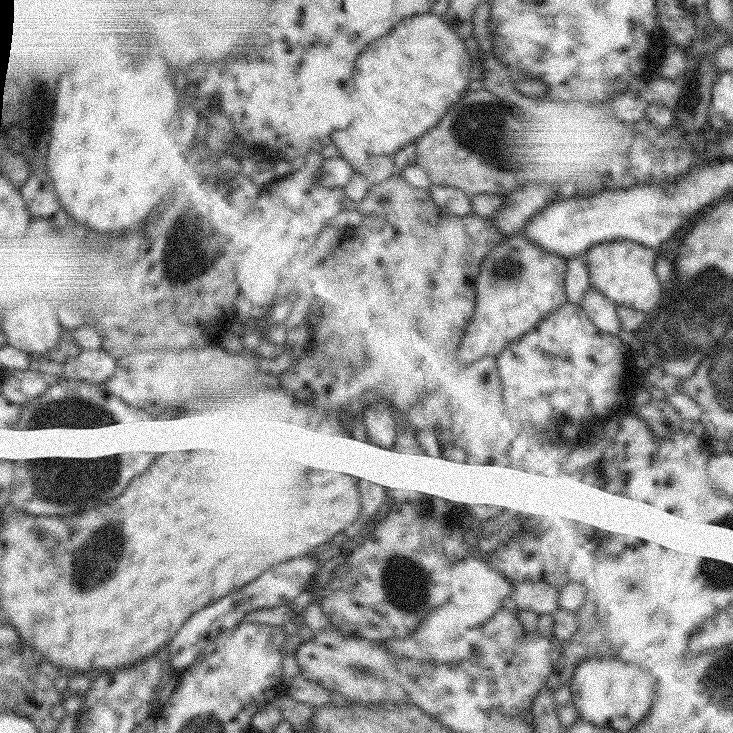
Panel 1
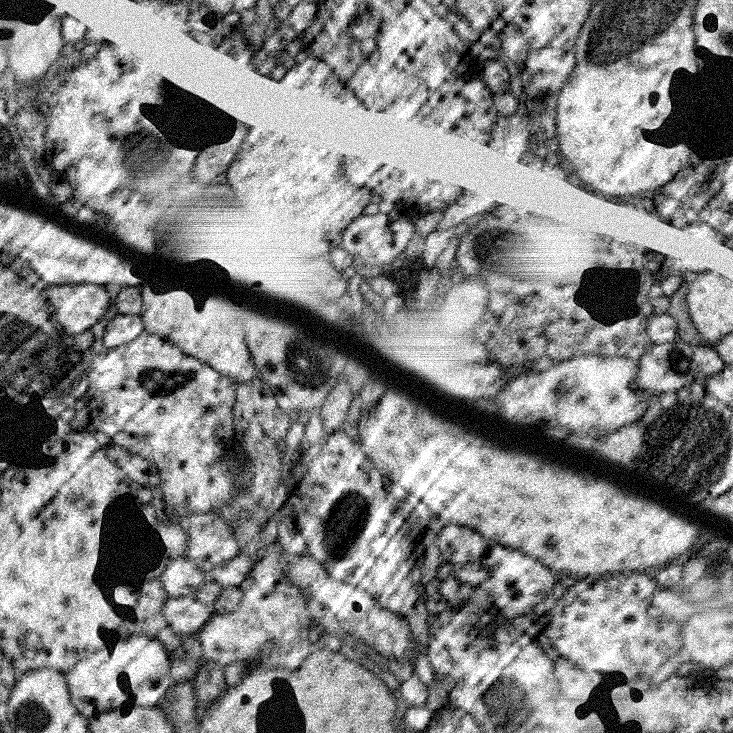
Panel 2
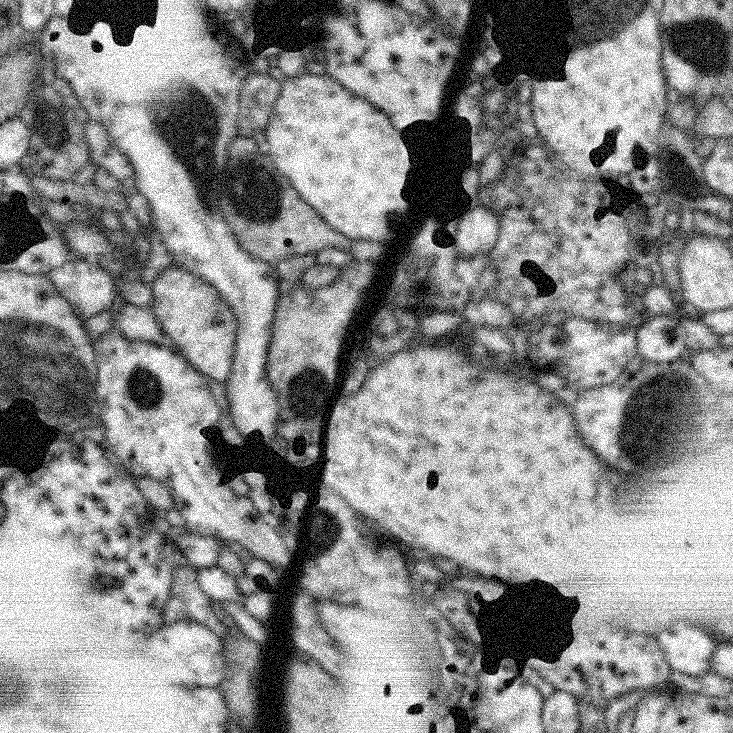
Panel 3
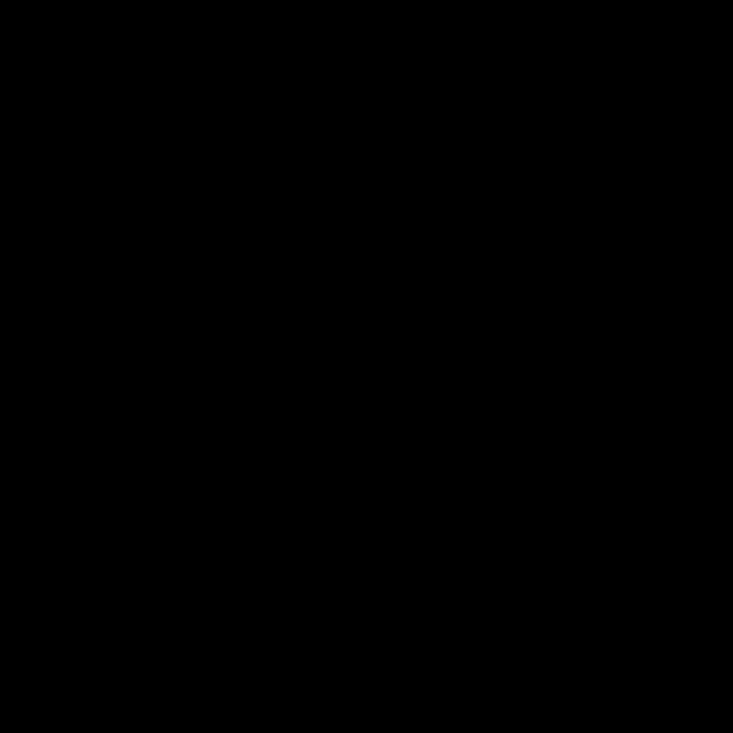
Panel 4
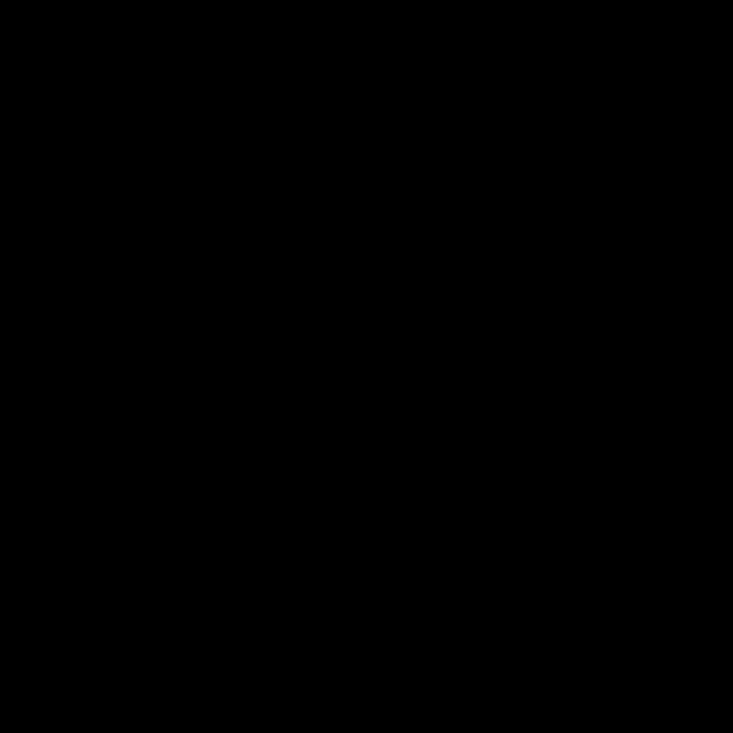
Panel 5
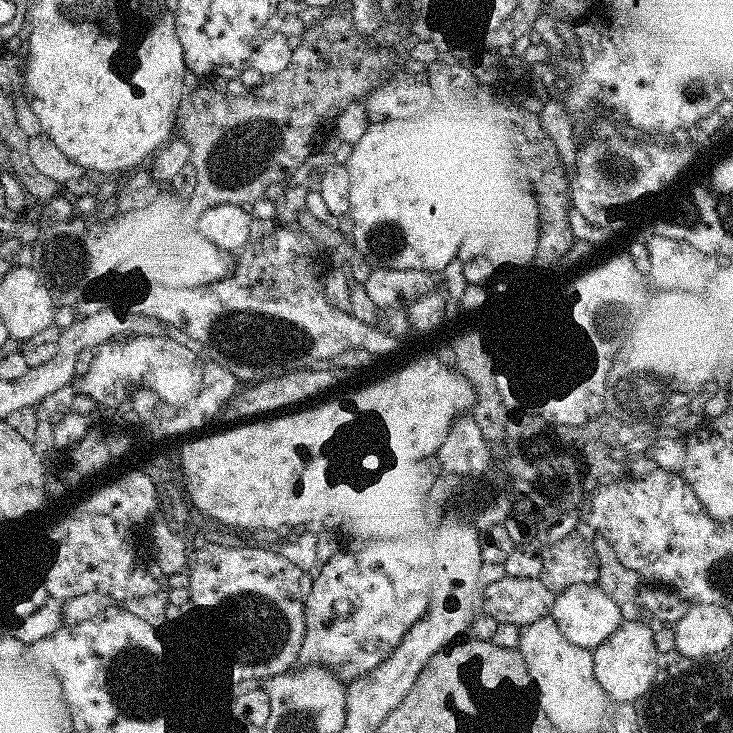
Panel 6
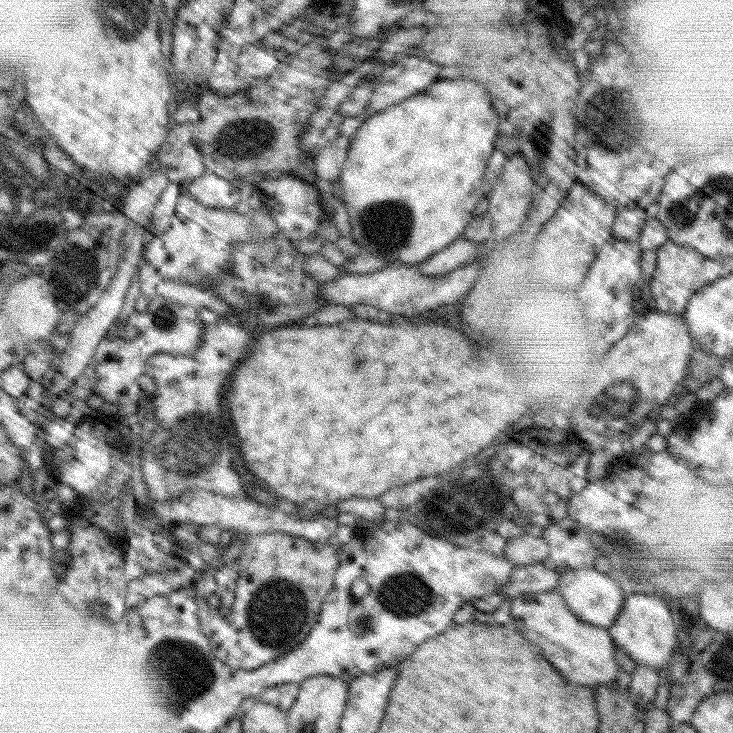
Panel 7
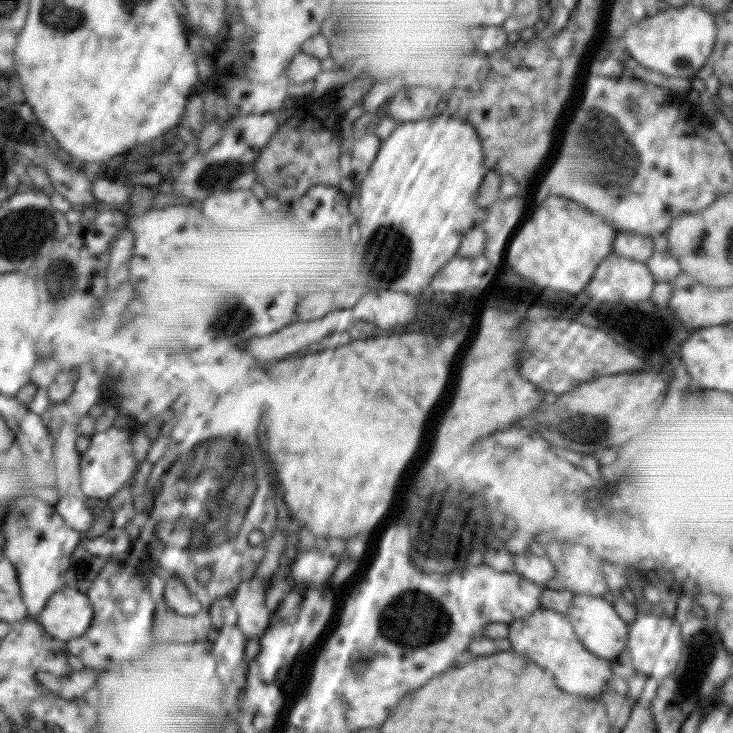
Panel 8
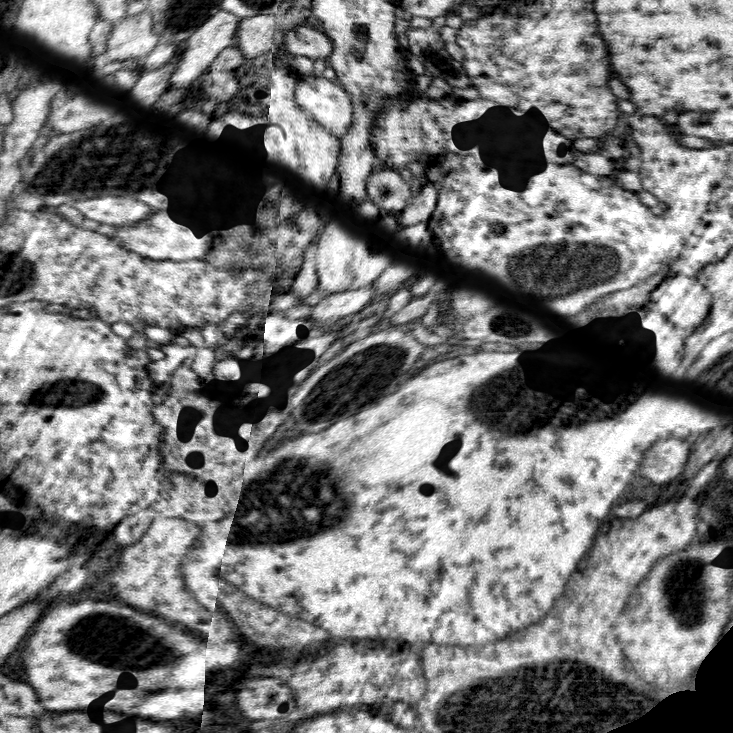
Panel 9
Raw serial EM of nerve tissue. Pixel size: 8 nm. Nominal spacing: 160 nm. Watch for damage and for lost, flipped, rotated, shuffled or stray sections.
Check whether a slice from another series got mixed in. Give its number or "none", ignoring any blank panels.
9

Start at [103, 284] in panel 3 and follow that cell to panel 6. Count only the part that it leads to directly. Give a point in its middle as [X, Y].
[674, 266]

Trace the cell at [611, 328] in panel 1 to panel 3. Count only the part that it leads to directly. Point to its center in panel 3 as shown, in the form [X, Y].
[138, 324]

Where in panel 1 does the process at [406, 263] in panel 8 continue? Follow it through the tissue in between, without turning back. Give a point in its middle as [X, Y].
[402, 83]

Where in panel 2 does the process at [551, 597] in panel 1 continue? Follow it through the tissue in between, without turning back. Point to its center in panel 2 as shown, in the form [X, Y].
[270, 627]

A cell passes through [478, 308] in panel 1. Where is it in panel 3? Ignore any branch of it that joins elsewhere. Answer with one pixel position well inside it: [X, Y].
[201, 327]

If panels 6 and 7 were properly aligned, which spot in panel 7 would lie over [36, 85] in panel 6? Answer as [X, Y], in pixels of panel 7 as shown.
[35, 93]

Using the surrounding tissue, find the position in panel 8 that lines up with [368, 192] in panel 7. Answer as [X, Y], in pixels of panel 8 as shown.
[375, 209]

